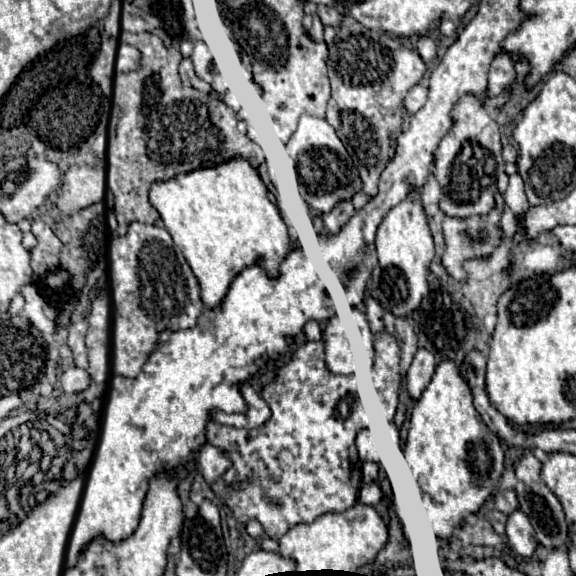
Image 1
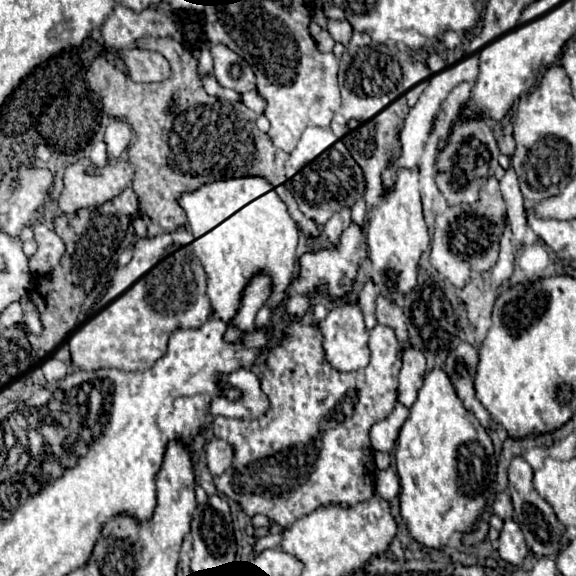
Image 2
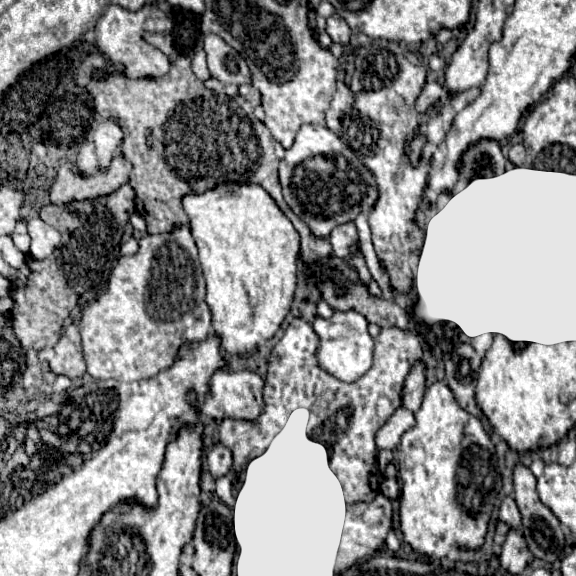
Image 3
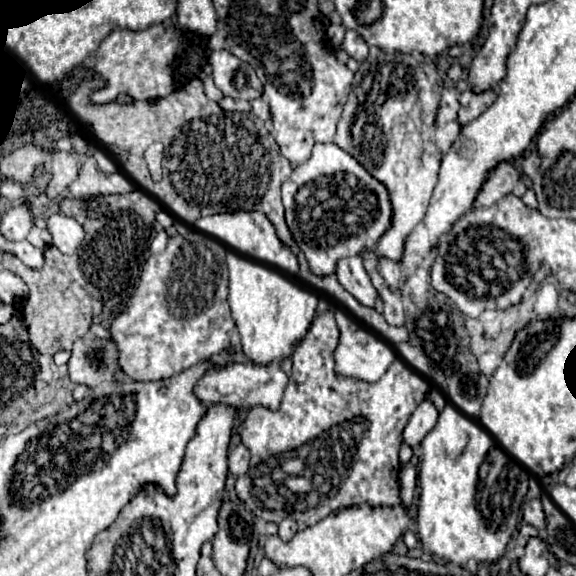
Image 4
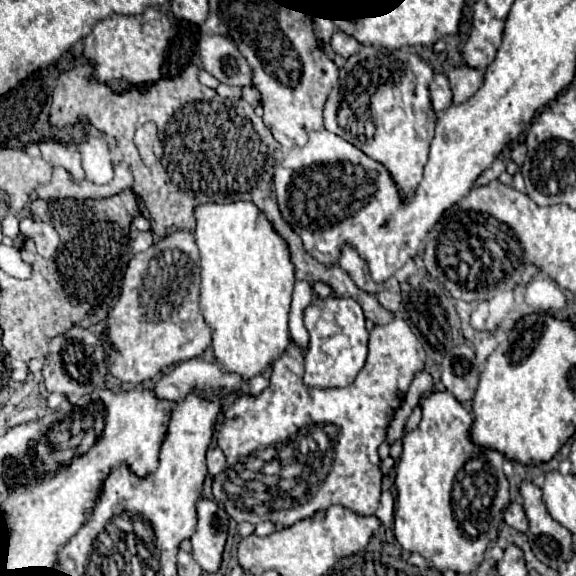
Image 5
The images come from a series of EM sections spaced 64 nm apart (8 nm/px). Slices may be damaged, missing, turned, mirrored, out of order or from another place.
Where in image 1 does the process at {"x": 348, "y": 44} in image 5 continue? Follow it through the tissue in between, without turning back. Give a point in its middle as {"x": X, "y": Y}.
{"x": 329, "y": 16}

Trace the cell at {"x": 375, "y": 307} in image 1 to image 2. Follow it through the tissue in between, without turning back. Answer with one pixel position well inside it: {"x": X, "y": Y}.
{"x": 368, "y": 298}

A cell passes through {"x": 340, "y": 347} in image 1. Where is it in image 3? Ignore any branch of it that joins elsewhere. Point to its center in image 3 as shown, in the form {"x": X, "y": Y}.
{"x": 346, "y": 348}

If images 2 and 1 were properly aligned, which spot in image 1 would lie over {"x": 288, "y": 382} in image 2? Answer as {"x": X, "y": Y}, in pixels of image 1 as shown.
{"x": 281, "y": 389}

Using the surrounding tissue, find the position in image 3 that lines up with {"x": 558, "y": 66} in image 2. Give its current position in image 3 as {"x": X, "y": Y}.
{"x": 564, "y": 75}

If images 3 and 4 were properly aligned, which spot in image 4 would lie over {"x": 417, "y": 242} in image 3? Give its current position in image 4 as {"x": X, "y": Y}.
{"x": 423, "y": 261}

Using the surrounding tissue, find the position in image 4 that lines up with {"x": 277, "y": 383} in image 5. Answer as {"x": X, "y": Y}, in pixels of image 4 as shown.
{"x": 300, "y": 381}

